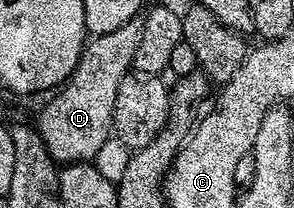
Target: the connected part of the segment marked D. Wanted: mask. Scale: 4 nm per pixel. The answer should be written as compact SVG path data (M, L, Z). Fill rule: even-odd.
M137 17L128 20L128 24L120 24L116 32L93 35L83 45L78 67L53 95L55 98L39 112L36 121L38 134L55 162L90 162L100 152L100 144L111 138L116 92L131 73L143 33L143 19Z

